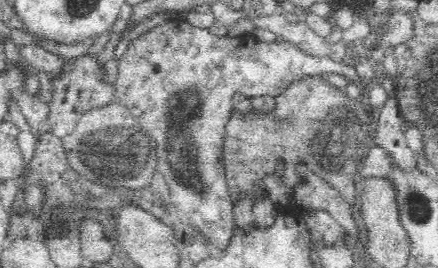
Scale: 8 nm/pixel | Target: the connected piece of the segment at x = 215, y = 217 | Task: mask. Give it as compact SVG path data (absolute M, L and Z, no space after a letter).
M174 16L168 21L160 20L159 24L131 40L118 59L117 67L117 78L112 84L114 98L132 110L134 118L142 122L143 128L156 141L155 170L162 174L168 185L168 200L172 208L200 230L203 240L212 250L224 250L224 246L229 245L235 224L232 196L226 185L226 172L222 165L223 135L234 115L234 99L249 101L258 96L275 97L296 80L323 74L343 74L357 85L364 84L358 75L359 69L341 62L332 62L327 56L312 56L283 41L261 44L252 33L241 37L217 37L208 28L194 27L180 16Z

